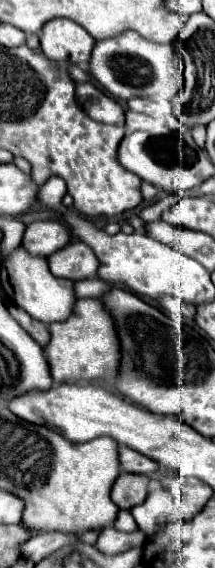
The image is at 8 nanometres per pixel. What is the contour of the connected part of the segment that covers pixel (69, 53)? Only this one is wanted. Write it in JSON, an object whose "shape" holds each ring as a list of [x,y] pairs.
{"shape":[[[54,18],[44,24],[40,34],[42,52],[56,62],[70,62],[84,68],[90,62],[90,54],[96,40],[76,22],[68,18]]]}

